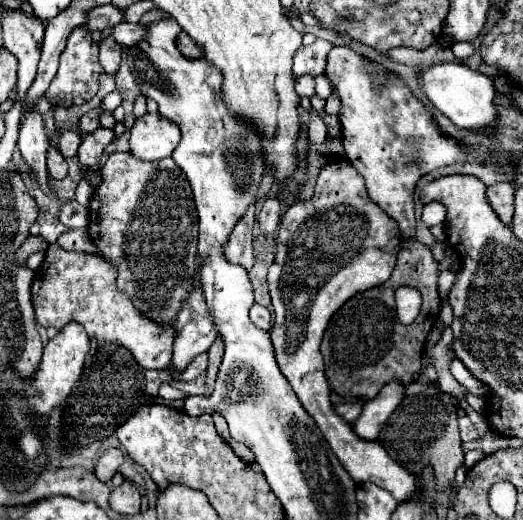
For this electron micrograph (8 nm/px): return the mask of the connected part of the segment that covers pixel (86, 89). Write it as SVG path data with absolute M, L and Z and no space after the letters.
M76 27L72 35L68 37L68 45L60 55L60 69L56 77L52 79L52 87L48 91L48 101L56 107L74 107L74 105L84 105L88 103L96 93L98 93L98 79L104 73L98 61L98 43L92 41L92 35L84 31L84 27Z

